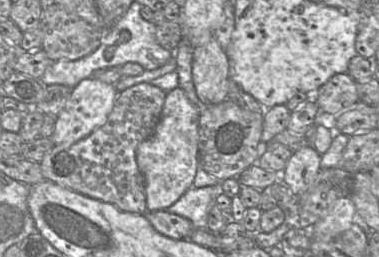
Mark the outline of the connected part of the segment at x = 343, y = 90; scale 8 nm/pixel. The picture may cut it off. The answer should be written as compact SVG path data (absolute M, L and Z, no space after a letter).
M346 73L332 76L313 96L313 101L325 113L338 115L359 101L358 84Z

